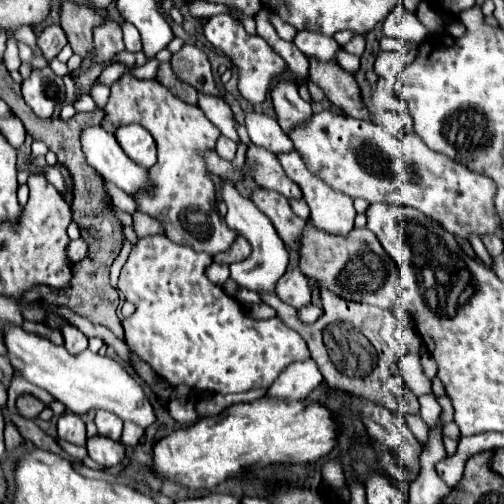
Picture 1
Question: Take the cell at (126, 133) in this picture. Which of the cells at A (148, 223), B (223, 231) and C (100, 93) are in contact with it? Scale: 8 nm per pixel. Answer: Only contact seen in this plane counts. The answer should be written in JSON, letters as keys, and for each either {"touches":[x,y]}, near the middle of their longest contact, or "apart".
{"A":"apart","B":{"touches":[149,133]},"C":"apart"}

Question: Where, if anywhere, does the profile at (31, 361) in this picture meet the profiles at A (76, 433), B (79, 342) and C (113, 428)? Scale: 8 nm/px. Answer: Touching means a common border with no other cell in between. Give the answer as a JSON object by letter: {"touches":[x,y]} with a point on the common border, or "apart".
{"A":{"touches":[73,412]},"B":{"touches":[73,352]},"C":{"touches":[111,411]}}

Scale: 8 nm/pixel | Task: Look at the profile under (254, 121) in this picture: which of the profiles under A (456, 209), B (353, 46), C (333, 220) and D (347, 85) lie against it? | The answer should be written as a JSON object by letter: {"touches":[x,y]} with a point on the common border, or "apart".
{"A":{"touches":[290,140]},"B":"apart","C":{"touches":[284,152]},"D":"apart"}

